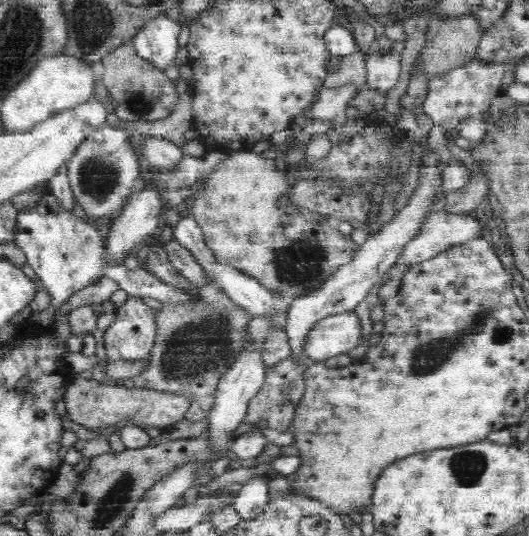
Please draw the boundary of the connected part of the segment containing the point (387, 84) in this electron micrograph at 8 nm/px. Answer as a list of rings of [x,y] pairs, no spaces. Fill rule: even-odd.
[[[396,52],[367,56],[365,63],[367,81],[365,84],[368,88],[377,90],[384,95],[393,89],[401,73],[401,57],[402,55]]]

